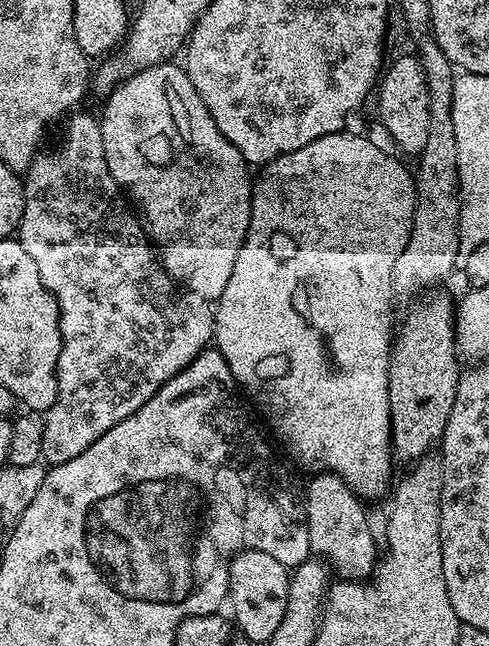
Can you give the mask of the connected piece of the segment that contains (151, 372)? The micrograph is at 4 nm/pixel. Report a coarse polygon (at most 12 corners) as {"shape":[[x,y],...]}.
{"shape":[[100,120],[23,177],[20,244],[60,307],[43,459],[78,458],[213,343],[140,308]]}

